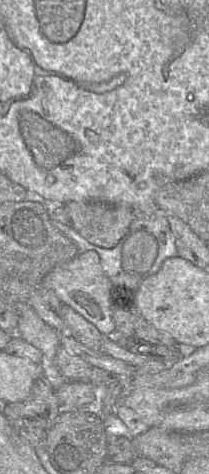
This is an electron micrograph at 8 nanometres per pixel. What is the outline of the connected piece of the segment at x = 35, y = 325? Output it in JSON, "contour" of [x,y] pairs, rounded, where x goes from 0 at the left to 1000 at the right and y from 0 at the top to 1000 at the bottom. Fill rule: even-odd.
{"contour":[[[139,637],[77,639],[77,654],[81,705],[196,741],[201,793],[273,823],[316,806],[263,770],[263,751],[287,730],[287,700],[215,681]]]}

